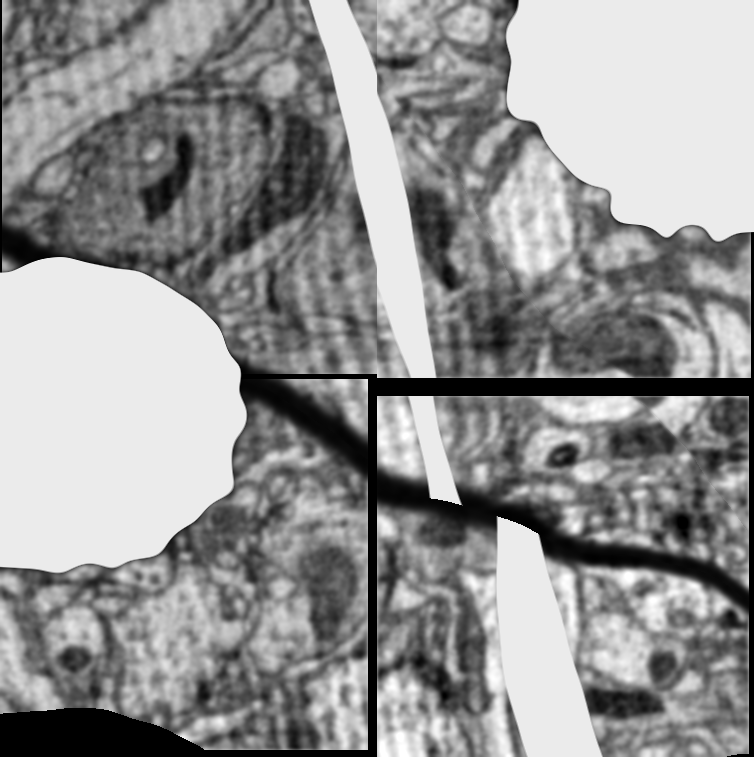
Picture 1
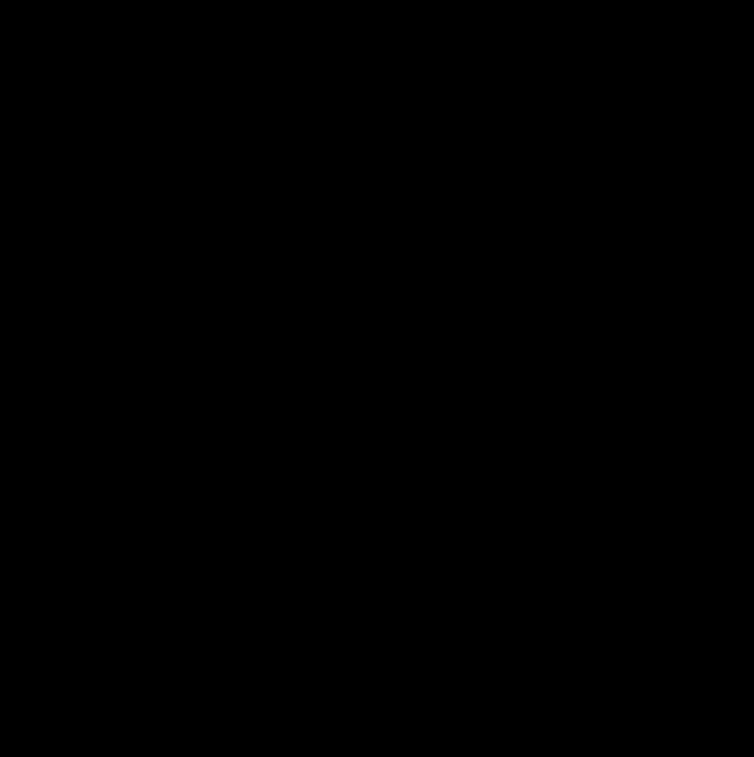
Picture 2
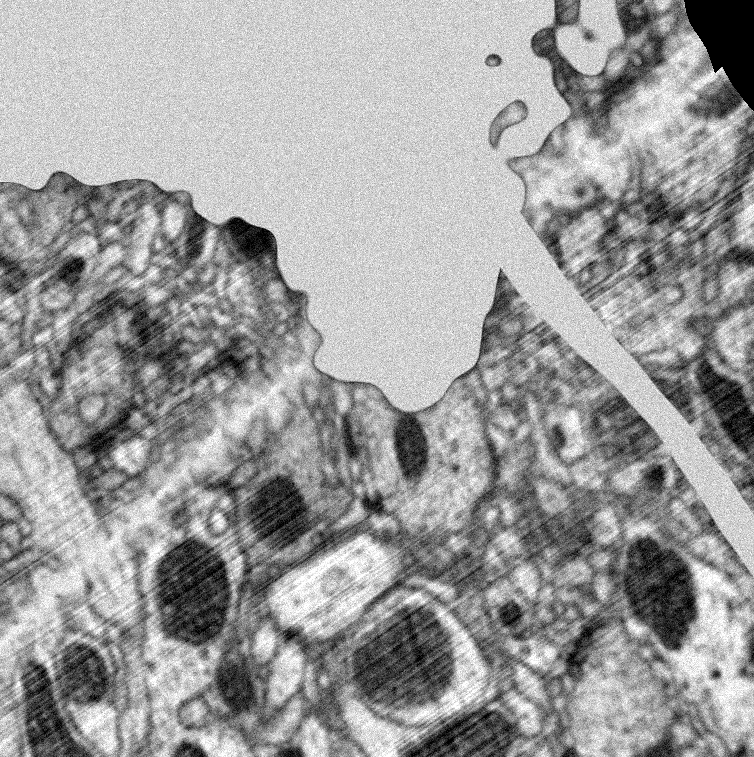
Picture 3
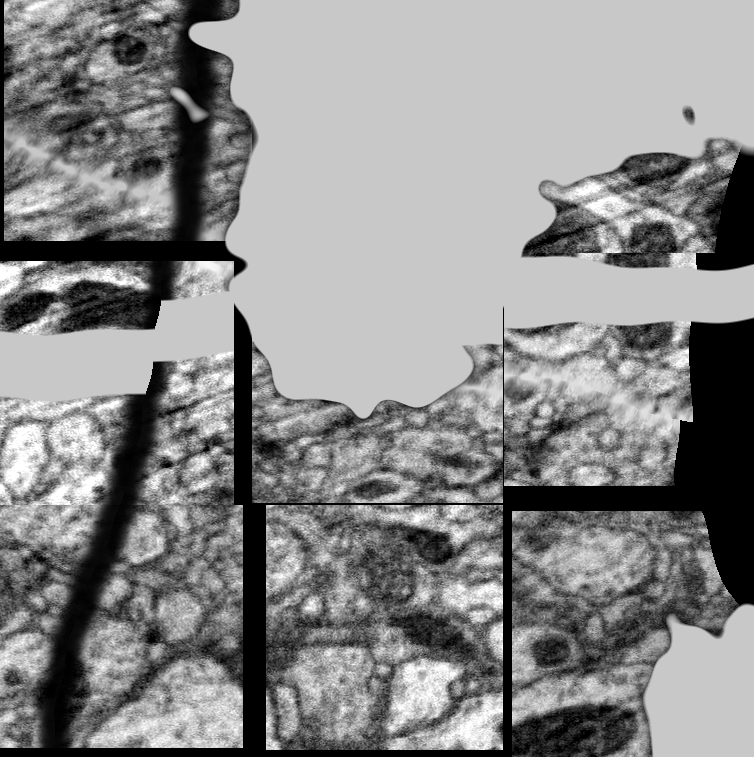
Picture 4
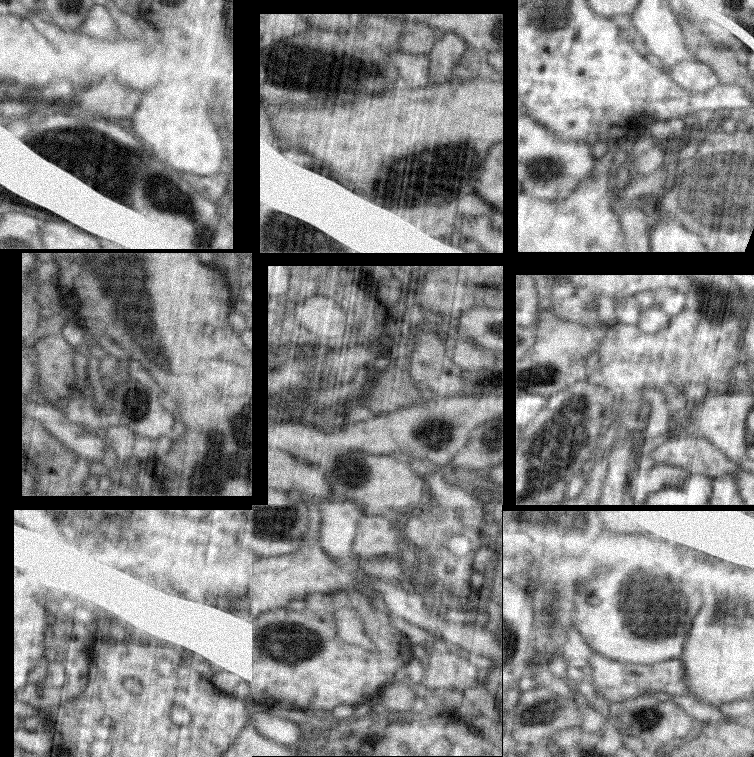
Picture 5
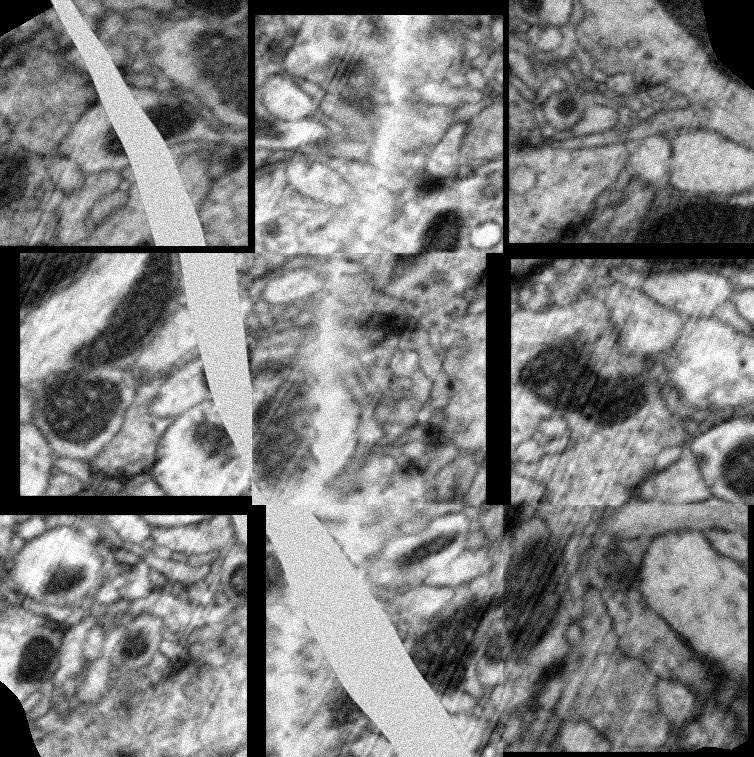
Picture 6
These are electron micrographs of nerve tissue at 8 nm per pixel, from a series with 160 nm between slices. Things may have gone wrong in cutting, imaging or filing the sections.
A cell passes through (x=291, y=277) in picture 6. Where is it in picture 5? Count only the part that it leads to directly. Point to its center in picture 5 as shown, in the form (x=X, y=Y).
(x=278, y=729)

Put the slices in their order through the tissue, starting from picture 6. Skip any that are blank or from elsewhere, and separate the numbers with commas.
6, 5, 4, 3, 1

